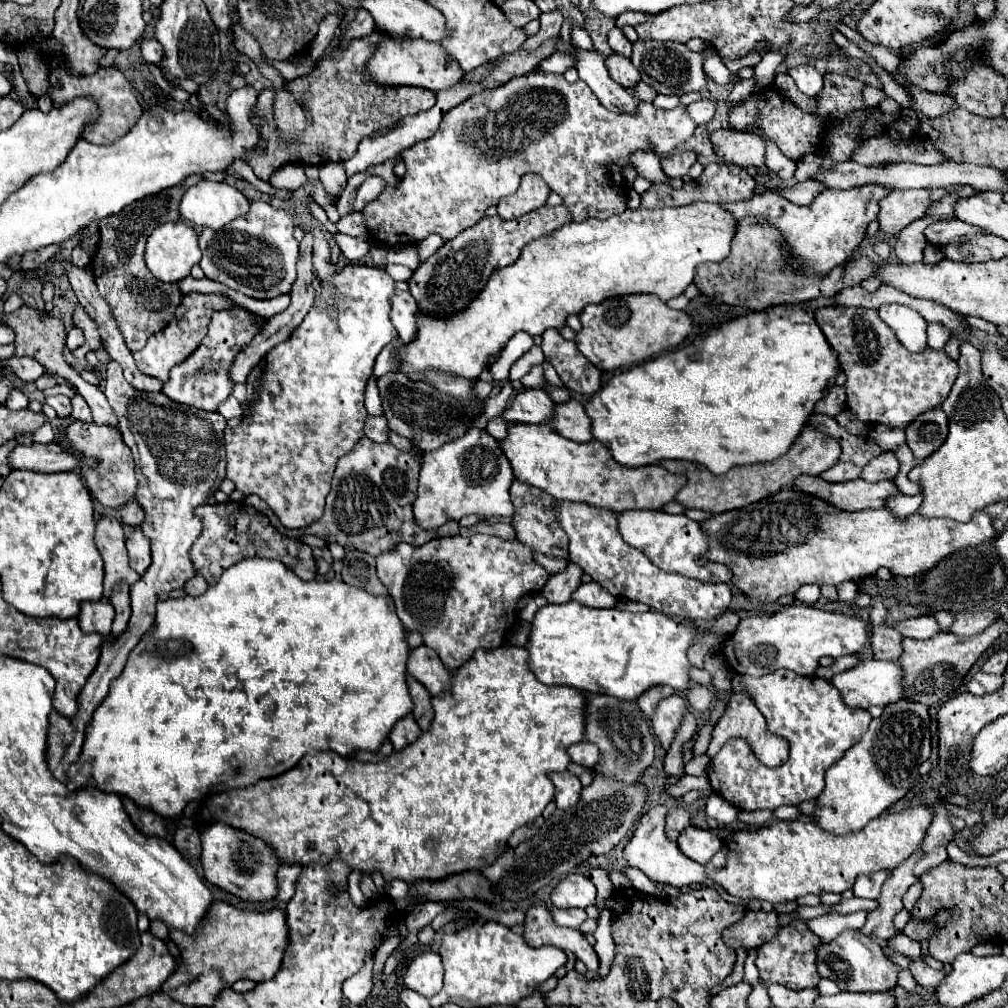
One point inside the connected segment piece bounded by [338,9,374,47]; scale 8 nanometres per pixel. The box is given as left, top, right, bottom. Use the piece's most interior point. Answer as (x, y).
(362, 25)

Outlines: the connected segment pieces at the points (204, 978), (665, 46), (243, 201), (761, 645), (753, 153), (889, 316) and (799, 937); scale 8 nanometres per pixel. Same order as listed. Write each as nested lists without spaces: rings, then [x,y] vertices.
[[[214,903],[210,905],[210,913],[206,915],[206,921],[202,921],[202,929],[194,937],[186,937],[186,933],[170,933],[170,939],[178,945],[182,961],[176,965],[176,971],[164,981],[162,991],[170,993],[176,1001],[182,1001],[182,1005],[194,1005],[194,1007],[206,1007],[214,1003],[214,997],[222,989],[228,989],[236,979],[252,979],[256,983],[268,981],[276,975],[282,963],[282,953],[288,945],[288,927],[286,927],[286,915],[282,909],[274,909],[268,913],[256,913],[256,911],[242,911],[228,903]]]
[[[638,39],[634,43],[630,61],[640,71],[642,81],[646,81],[658,93],[682,95],[682,93],[690,93],[690,91],[700,91],[706,85],[706,75],[704,75],[704,69],[702,69],[706,57],[708,57],[708,51],[694,53],[682,43],[674,43],[674,41],[642,41],[642,39]]]
[[[200,181],[190,187],[180,205],[180,215],[196,227],[220,229],[222,225],[246,215],[250,201],[228,183]]]
[[[788,605],[774,615],[742,619],[736,631],[722,643],[722,653],[728,665],[740,675],[762,677],[766,673],[774,673],[776,669],[790,669],[798,675],[814,675],[820,657],[830,655],[836,659],[842,655],[854,655],[868,645],[868,639],[870,625],[866,625],[860,617],[848,617],[806,605]]]
[[[736,129],[710,133],[710,143],[718,157],[740,167],[764,167],[764,141],[758,135]]]
[[[882,305],[878,309],[882,321],[896,333],[898,341],[912,353],[926,349],[926,321],[924,317],[904,305]]]
[[[798,919],[798,921],[782,927],[782,931],[778,931],[778,935],[772,941],[758,947],[756,967],[758,967],[760,979],[764,983],[780,983],[780,985],[796,991],[816,988],[820,981],[820,975],[816,971],[816,947],[818,945],[820,945],[820,939],[808,929],[806,921]]]

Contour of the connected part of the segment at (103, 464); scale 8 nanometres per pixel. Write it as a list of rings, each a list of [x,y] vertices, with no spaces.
[[[74,421],[66,429],[66,443],[74,451],[78,451],[86,457],[94,457],[98,461],[98,467],[94,471],[82,471],[82,479],[100,505],[118,509],[134,499],[134,489],[136,489],[134,459],[132,459],[130,449],[124,445],[124,441],[116,429],[106,427],[106,425],[96,425],[96,423]]]

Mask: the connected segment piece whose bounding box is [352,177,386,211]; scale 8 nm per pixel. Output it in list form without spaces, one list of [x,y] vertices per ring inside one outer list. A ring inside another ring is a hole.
[[[368,177],[368,179],[360,185],[360,189],[358,189],[358,193],[356,193],[356,201],[354,201],[354,205],[352,205],[352,211],[362,211],[366,203],[374,201],[374,199],[380,195],[380,191],[384,189],[384,185],[386,185],[384,179],[380,179],[380,177]]]

